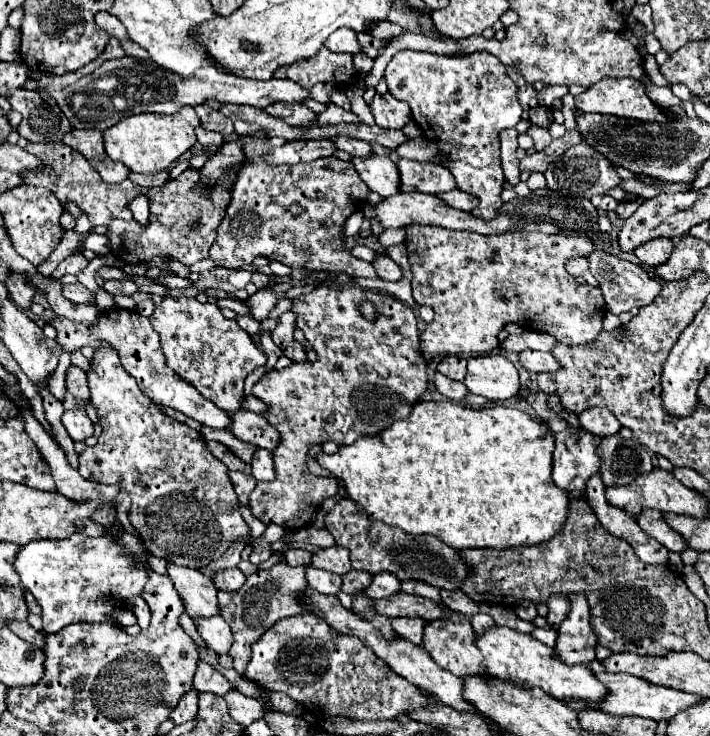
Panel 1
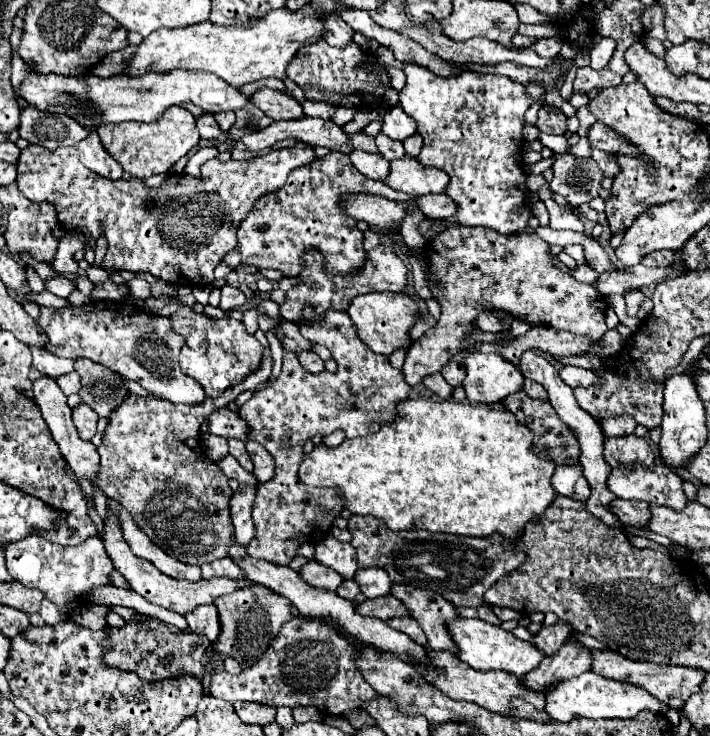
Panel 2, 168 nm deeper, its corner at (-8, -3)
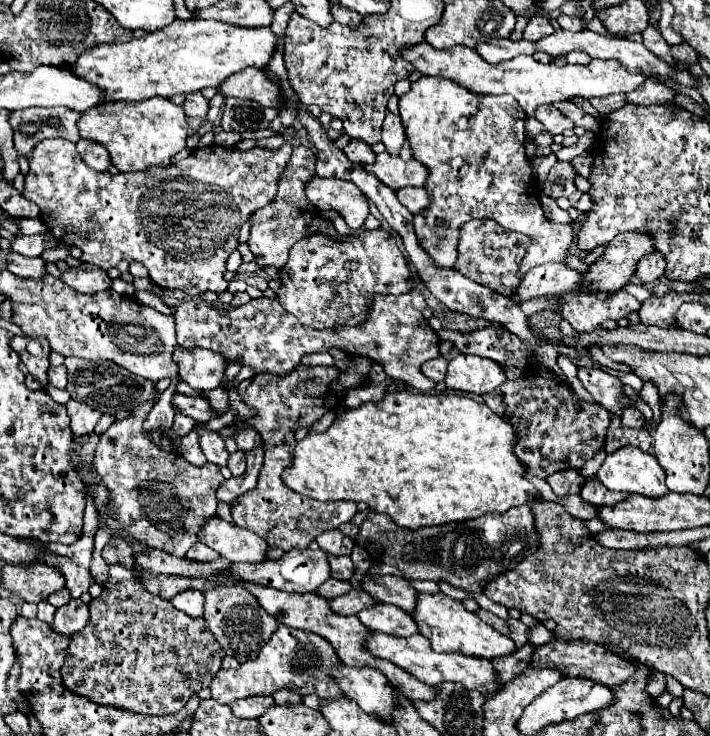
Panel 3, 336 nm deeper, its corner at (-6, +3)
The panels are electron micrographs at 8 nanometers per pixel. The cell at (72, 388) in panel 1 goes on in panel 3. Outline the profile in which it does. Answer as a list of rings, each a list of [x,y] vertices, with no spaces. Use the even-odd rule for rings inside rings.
[[[58,366],[58,368],[50,368],[50,382],[56,388],[66,388],[66,368]]]

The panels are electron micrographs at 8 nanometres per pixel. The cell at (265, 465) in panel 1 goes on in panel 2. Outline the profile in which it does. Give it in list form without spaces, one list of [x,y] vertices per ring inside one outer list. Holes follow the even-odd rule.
[[[248,440],[246,448],[248,448],[248,454],[252,456],[252,462],[254,462],[254,472],[252,474],[256,476],[256,480],[260,480],[260,482],[270,480],[272,474],[274,474],[274,460],[268,454],[268,450],[254,440]]]

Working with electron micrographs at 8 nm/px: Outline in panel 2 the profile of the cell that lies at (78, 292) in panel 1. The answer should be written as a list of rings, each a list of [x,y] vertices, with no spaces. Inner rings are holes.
[[[58,276],[58,278],[46,278],[44,280],[44,286],[48,292],[60,296],[60,298],[68,298],[74,290],[76,290],[76,284],[64,276]]]

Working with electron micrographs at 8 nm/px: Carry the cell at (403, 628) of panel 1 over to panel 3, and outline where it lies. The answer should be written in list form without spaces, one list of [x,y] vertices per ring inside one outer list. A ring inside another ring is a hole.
[[[378,604],[372,606],[370,610],[358,612],[358,618],[364,626],[370,626],[370,630],[378,630],[384,634],[392,634],[392,636],[418,634],[416,620],[410,614],[402,612],[398,606]]]

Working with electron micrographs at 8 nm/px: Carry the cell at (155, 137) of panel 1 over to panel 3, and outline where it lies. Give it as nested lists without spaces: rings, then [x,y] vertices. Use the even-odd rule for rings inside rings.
[[[148,98],[146,102],[106,102],[88,110],[78,120],[82,138],[100,142],[120,172],[144,172],[152,166],[170,166],[176,152],[186,148],[188,122],[182,106],[172,104],[168,98]]]

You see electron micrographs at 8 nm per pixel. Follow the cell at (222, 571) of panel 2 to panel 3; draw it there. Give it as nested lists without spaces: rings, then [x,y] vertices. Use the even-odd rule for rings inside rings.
[[[200,544],[198,546],[192,546],[188,552],[186,552],[186,558],[188,560],[196,560],[196,562],[212,562],[212,560],[218,560],[218,552],[216,550],[210,550],[208,546]]]

